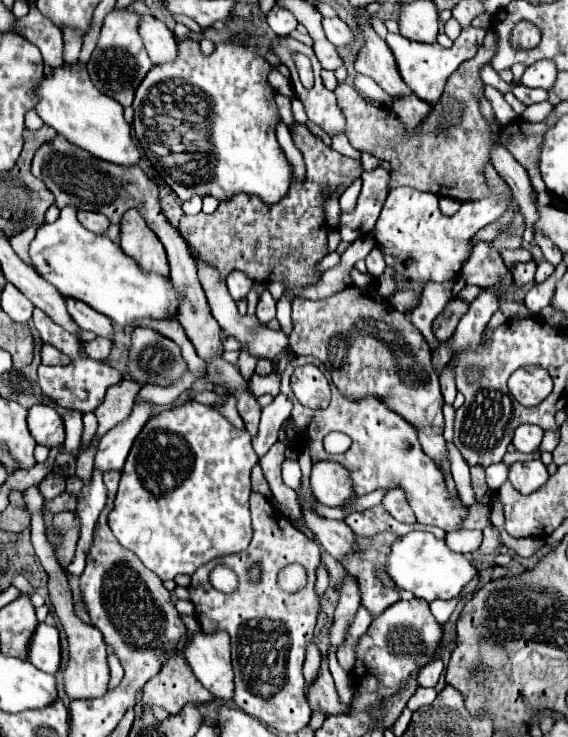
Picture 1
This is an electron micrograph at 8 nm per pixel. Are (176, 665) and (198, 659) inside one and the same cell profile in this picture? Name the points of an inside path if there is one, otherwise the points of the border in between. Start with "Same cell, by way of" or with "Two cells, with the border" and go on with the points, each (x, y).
Two cells, with the border (179, 651), (185, 658), (185, 661), (191, 666), (195, 677), (203, 684), (203, 687), (206, 687), (214, 695), (215, 699)

